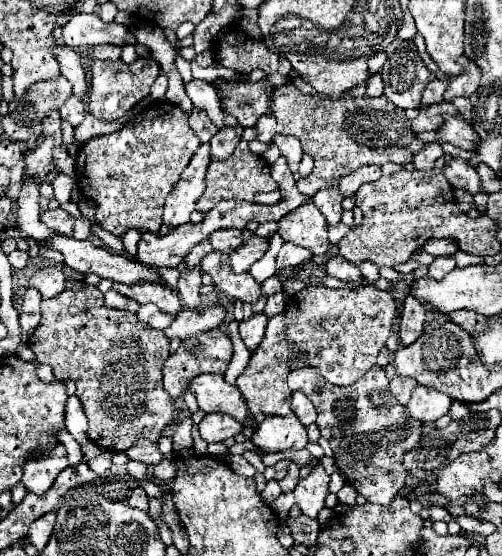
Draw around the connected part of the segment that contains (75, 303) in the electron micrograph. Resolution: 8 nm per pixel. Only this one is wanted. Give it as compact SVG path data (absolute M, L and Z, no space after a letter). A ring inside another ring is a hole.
M66 279L66 287L58 297L42 301L42 319L36 331L30 335L28 345L40 363L52 365L56 379L74 379L76 395L82 401L88 417L88 437L96 445L108 451L128 451L140 437L158 441L164 429L170 425L174 401L162 389L162 365L170 355L170 340L163 331L140 323L136 315L129 311L106 307L100 301L98 287L88 285L84 279ZM56 351L60 351L60 359L56 359Z

